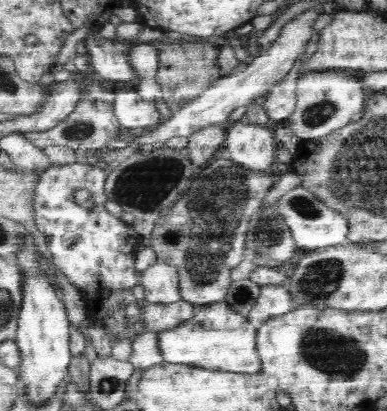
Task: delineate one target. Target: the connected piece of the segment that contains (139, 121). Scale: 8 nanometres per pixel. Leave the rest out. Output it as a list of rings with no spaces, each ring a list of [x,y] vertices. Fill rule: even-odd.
[[[134,88],[116,92],[112,109],[121,128],[147,128],[162,122],[155,104],[143,100]]]

